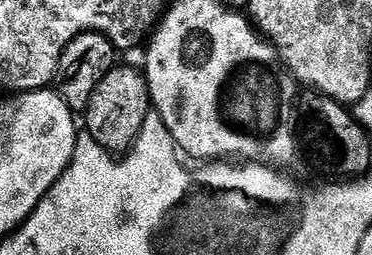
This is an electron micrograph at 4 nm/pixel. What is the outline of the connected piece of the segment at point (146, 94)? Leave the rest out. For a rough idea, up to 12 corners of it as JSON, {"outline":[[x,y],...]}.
{"outline":[[117,65],[93,89],[86,134],[123,153],[152,114],[142,70]]}

